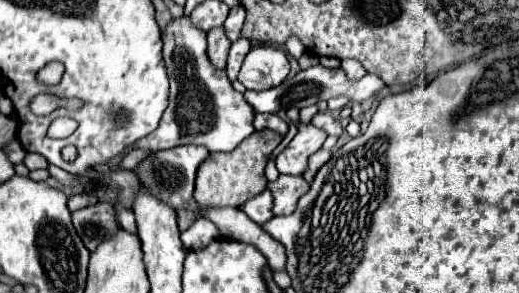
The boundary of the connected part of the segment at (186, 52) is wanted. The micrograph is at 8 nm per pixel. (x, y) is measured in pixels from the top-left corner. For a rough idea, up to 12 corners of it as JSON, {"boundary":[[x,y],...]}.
{"boundary":[[190,16],[162,32],[168,108],[134,150],[230,152],[254,108]]}

